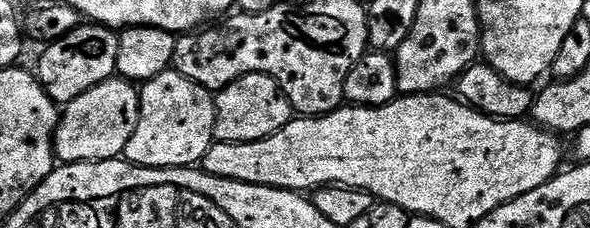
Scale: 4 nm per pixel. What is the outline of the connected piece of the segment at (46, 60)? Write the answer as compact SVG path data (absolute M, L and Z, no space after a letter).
M83 24L76 27L68 36L49 43L38 58L36 77L48 96L56 103L65 104L84 96L96 84L107 82L116 74L116 52L118 34L111 27L101 24Z

